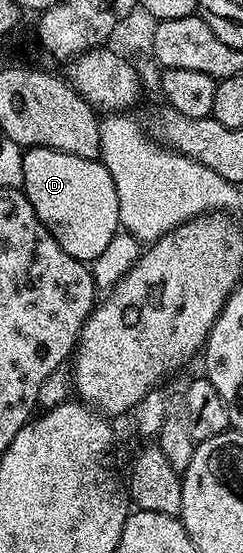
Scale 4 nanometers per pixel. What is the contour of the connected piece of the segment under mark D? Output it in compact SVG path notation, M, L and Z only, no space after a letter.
M33 146L24 150L22 176L22 189L38 220L42 220L61 248L85 264L101 256L121 229L118 192L103 162Z

